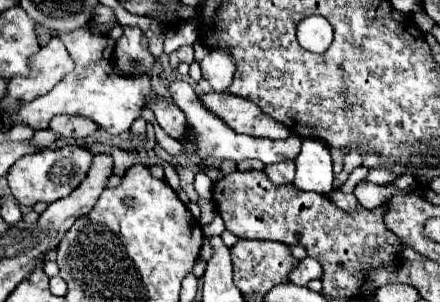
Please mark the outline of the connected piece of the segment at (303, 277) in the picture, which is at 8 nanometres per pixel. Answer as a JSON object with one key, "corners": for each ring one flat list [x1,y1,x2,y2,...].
{"corners":[[306,256,306,258,300,260,298,266,290,272,288,280,290,280,292,284,306,286,310,280,320,280,320,276,322,276,322,266,320,266,314,258]]}

